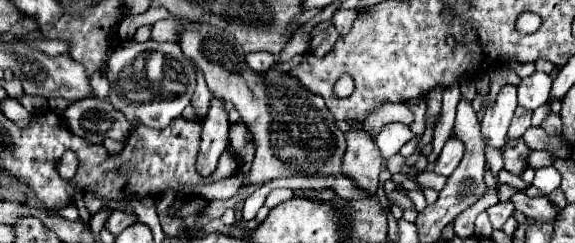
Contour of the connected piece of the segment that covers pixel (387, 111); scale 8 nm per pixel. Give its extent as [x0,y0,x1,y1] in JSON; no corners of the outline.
[363,103,414,137]

